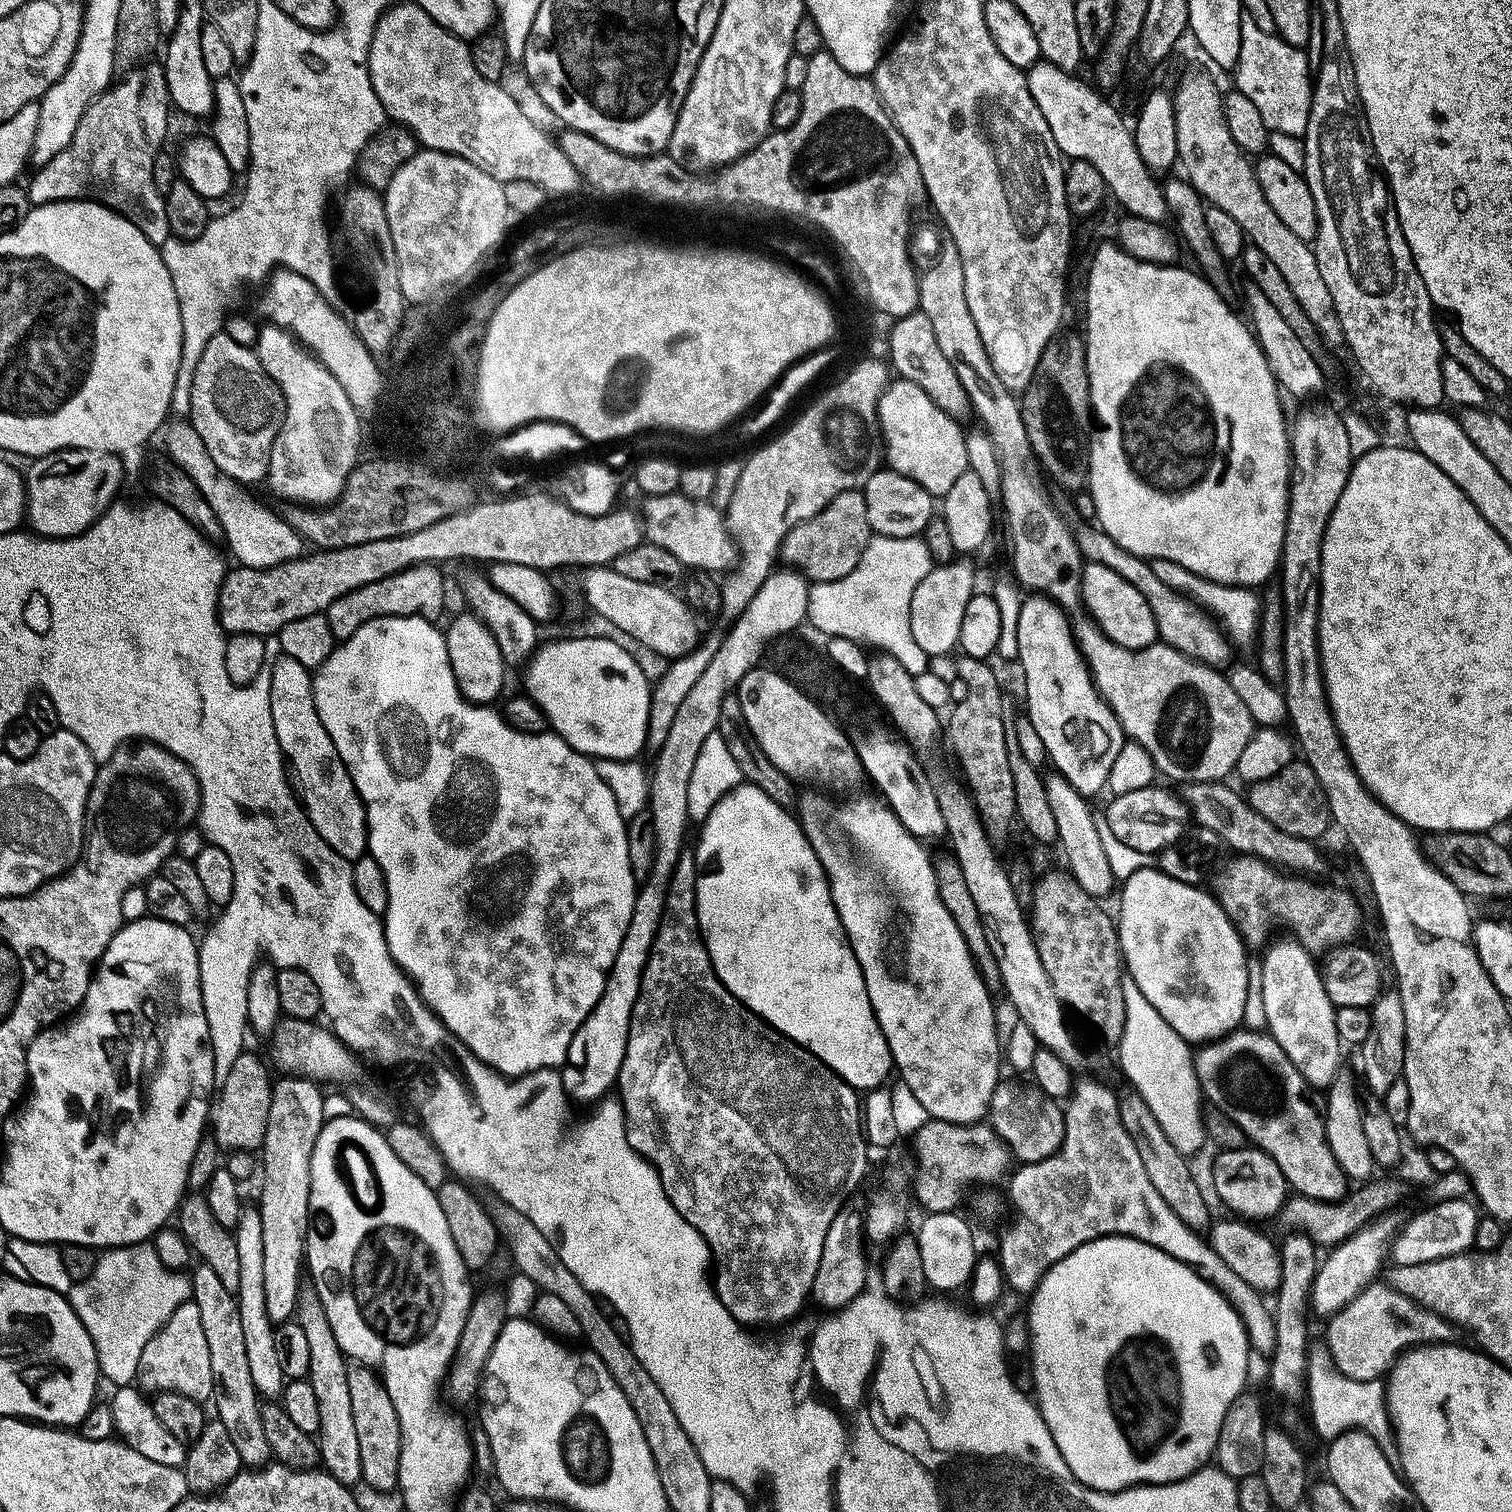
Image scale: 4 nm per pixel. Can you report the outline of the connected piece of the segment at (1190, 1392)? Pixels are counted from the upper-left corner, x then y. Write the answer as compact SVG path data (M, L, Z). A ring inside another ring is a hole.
M1106 1236L1103 1240L1083 1244L1054 1265L1032 1293L1030 1303L1032 1309L1027 1309L1026 1315L1032 1331L1032 1373L1036 1379L1034 1400L1046 1426L1050 1426L1050 1434L1054 1434L1058 1450L1062 1450L1062 1458L1066 1458L1066 1466L1070 1466L1078 1482L1096 1492L1124 1492L1128 1488L1154 1484L1177 1484L1213 1463L1226 1414L1237 1398L1245 1395L1250 1357L1244 1321L1213 1284L1206 1283L1193 1268L1170 1258L1170 1254L1154 1246L1146 1246L1125 1236Z

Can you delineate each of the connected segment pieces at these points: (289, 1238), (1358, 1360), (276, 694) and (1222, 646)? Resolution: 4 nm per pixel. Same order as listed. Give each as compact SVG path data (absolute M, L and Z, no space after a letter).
M280 1078L275 1081L270 1102L270 1126L266 1130L266 1142L262 1149L262 1180L264 1189L260 1192L258 1207L262 1216L263 1245L265 1247L266 1310L276 1326L289 1323L300 1305L300 1271L306 1268L306 1245L308 1230L312 1222L310 1214L310 1166L314 1162L314 1146L318 1146L318 1134L322 1134L326 1123L323 1104L326 1092L314 1080L303 1078Z
M1376 1282L1365 1289L1327 1324L1326 1351L1336 1369L1346 1378L1367 1384L1383 1381L1405 1352L1433 1344L1447 1344L1454 1333L1453 1325L1438 1313L1427 1312L1384 1282Z
M281 655L279 659L270 668L270 714L274 718L274 734L278 734L278 746L284 752L298 789L298 799L322 842L342 858L357 862L369 855L364 803L354 786L354 778L350 778L350 770L346 770L346 762L342 762L342 754L338 754L338 746L334 746L334 738L326 734L326 726L318 718L312 690L313 673L300 662L294 662L294 658Z
M1099 527L1081 528L1081 532L1075 533L1075 538L1085 561L1089 564L1106 566L1114 570L1114 574L1122 574L1122 578L1126 578L1126 582L1130 582L1130 586L1134 586L1134 590L1138 590L1138 594L1142 594L1146 602L1150 602L1150 610L1154 610L1154 622L1158 622L1160 640L1163 643L1186 654L1191 660L1198 660L1217 670L1223 669L1225 667L1223 664L1233 663L1234 645L1224 629L1214 623L1213 617L1201 611L1187 597L1175 592L1170 586L1166 586L1166 582L1162 582L1162 578L1154 574L1149 561L1140 560L1134 554L1122 550L1122 546L1118 546L1118 542L1114 542L1114 538L1107 536Z

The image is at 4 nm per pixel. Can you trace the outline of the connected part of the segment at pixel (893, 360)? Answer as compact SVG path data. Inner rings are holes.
M922 311L909 316L901 316L890 331L889 353L890 364L895 375L901 380L909 380L918 385L931 400L936 401L943 412L953 418L960 418L965 411L969 411L968 395L950 362L946 362L946 354L938 350L938 337L934 335L934 326L930 318Z

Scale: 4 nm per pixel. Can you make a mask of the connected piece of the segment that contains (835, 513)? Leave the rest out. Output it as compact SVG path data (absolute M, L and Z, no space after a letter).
M863 491L847 492L834 498L834 502L830 502L830 506L822 510L822 514L810 518L810 522L799 524L784 539L782 560L783 563L784 560L788 563L785 565L803 573L813 585L838 582L858 569L873 537L870 518L866 518L866 498Z

